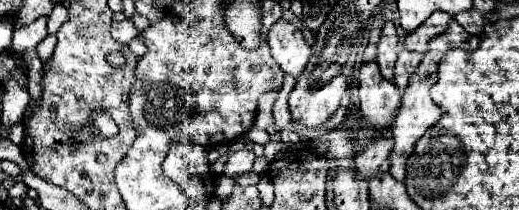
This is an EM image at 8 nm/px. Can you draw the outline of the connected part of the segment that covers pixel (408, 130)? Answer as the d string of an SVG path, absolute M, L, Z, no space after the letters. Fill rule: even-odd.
M456 21L452 23L448 35L440 35L438 39L432 39L430 41L430 53L424 55L420 67L418 67L418 73L412 75L410 79L410 87L406 87L404 95L402 95L402 103L400 103L400 111L396 115L396 121L394 121L394 151L392 151L392 157L390 157L390 175L396 179L396 181L404 181L406 179L406 159L412 155L418 139L438 123L442 111L438 111L438 105L432 103L430 99L430 87L438 81L438 63L446 57L448 49L454 49L454 47L460 47L460 49L466 49L466 51L474 51L478 49L480 45L480 37L472 37L470 33L466 33Z

